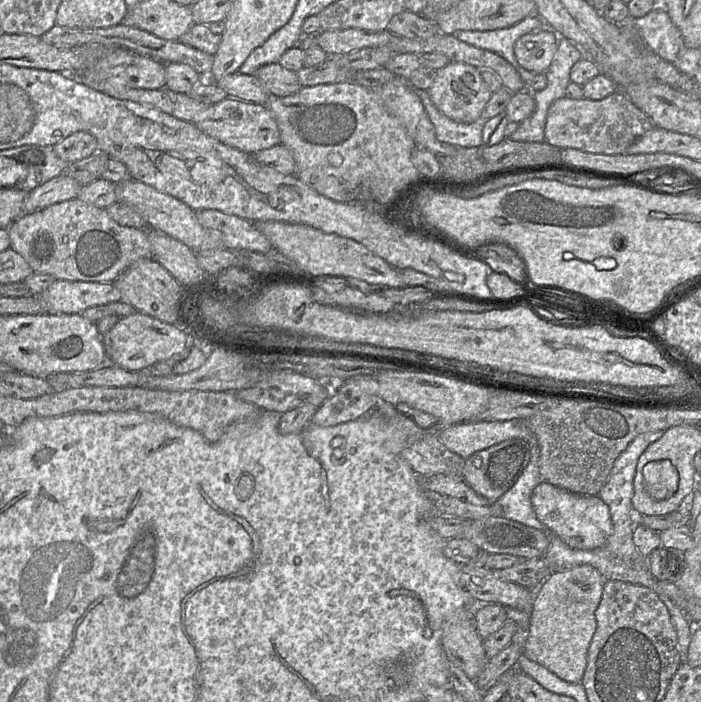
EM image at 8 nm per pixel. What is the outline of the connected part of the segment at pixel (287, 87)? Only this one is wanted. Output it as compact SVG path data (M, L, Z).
M278 62L261 66L253 75L270 96L285 97L303 88L297 72L282 67Z

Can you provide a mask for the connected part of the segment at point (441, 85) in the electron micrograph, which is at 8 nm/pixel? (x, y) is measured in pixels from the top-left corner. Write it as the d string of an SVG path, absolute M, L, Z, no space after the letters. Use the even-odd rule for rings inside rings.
M450 62L438 69L435 81L427 91L440 112L460 123L482 120L482 111L492 96L492 92L481 77L479 68L461 62Z

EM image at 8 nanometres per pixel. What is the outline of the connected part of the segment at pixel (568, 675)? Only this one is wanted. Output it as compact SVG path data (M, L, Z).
M579 565L548 577L539 586L533 600L524 654L560 679L570 683L581 683L587 664L588 648L596 630L595 612L601 601L605 582L600 572L590 565Z

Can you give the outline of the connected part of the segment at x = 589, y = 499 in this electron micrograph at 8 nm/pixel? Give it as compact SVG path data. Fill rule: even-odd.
M543 481L532 491L531 503L537 519L571 548L601 548L612 533L609 508L598 496L571 493Z

